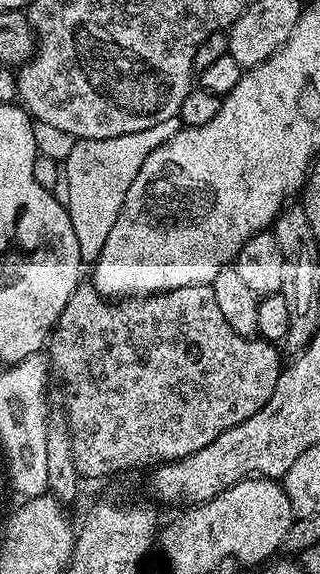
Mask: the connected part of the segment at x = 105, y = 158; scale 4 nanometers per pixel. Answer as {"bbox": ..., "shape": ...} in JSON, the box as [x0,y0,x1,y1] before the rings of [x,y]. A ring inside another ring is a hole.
{"bbox":[63,117,182,263],"shape":[[[176,117],[163,120],[163,124],[143,128],[143,132],[127,132],[127,136],[74,141],[71,156],[67,156],[63,163],[63,190],[65,186],[69,193],[67,209],[75,228],[75,240],[79,240],[79,252],[86,263],[96,262],[99,252],[103,252],[103,244],[107,244],[107,232],[111,232],[123,208],[127,188],[131,188],[135,176],[139,176],[143,160],[147,160],[147,156],[151,156],[159,144],[167,144],[167,140],[171,140],[171,136],[175,136],[175,132],[182,128],[180,117]]]}

